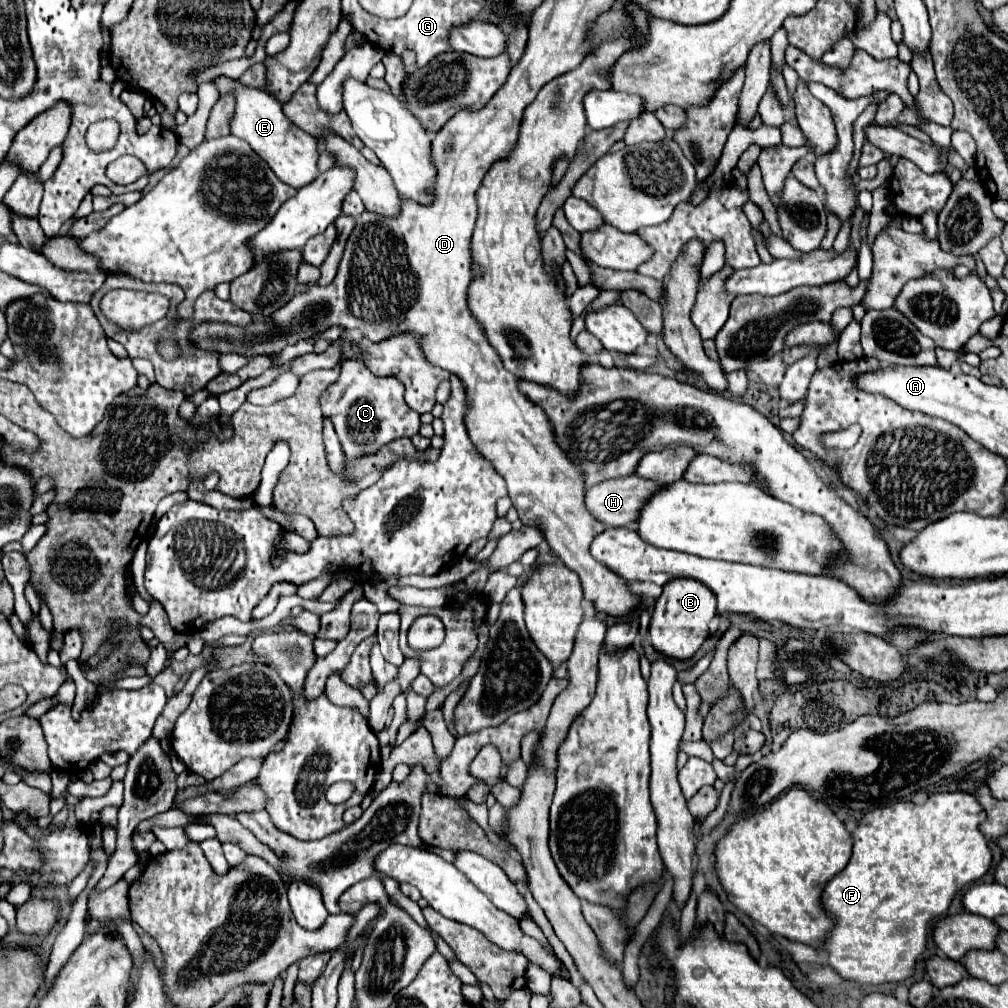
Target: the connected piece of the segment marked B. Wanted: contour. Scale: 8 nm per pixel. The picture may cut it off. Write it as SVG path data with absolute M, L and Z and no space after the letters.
M678 578L664 584L662 596L656 600L652 620L650 620L650 642L656 650L666 656L688 660L702 646L702 642L710 634L710 622L716 616L716 600L710 588L706 588L698 580Z

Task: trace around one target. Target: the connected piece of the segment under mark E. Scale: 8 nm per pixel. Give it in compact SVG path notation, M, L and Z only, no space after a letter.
M218 76L212 82L216 84L220 98L224 98L224 96L234 98L236 108L234 108L234 114L230 120L230 134L246 140L250 144L250 148L274 170L274 174L282 182L286 182L294 188L302 188L318 178L318 168L316 168L318 142L316 142L316 138L310 136L308 132L300 130L290 118L286 118L286 114L282 112L282 104L278 100L274 100L272 94L268 94L260 88L250 88L228 76Z

